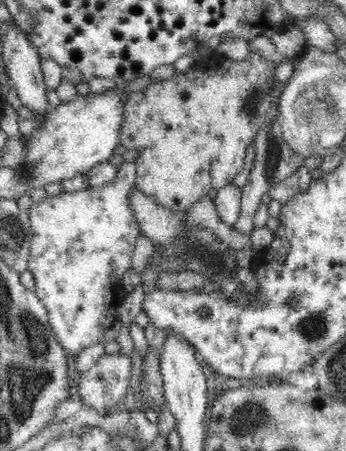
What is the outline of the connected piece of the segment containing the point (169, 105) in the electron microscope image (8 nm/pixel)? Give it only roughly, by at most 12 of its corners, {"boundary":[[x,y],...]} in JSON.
{"boundary":[[214,52],[131,92],[138,190],[188,211],[277,120],[276,62]]}

